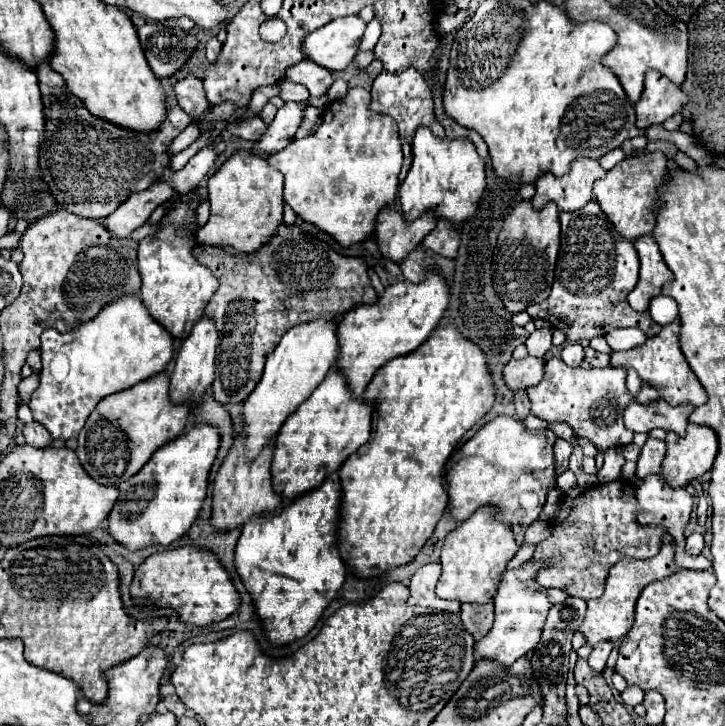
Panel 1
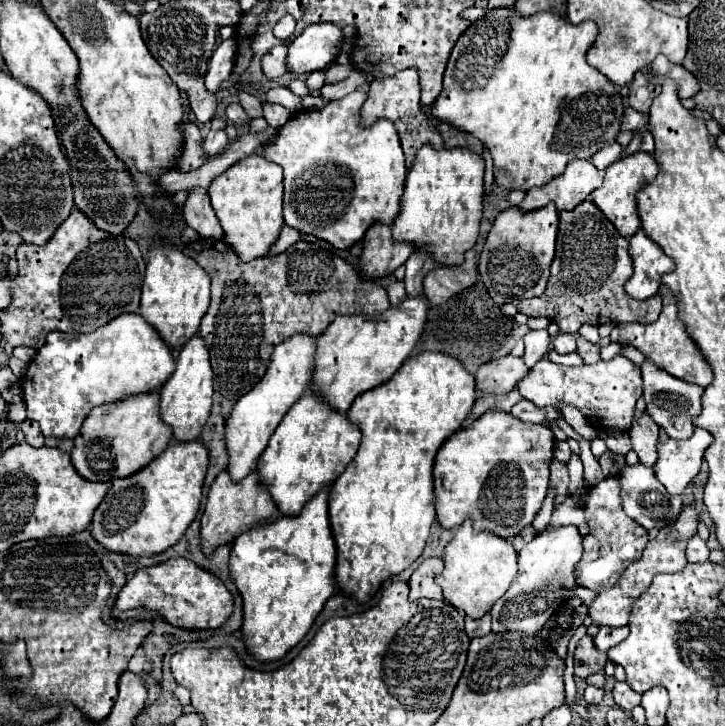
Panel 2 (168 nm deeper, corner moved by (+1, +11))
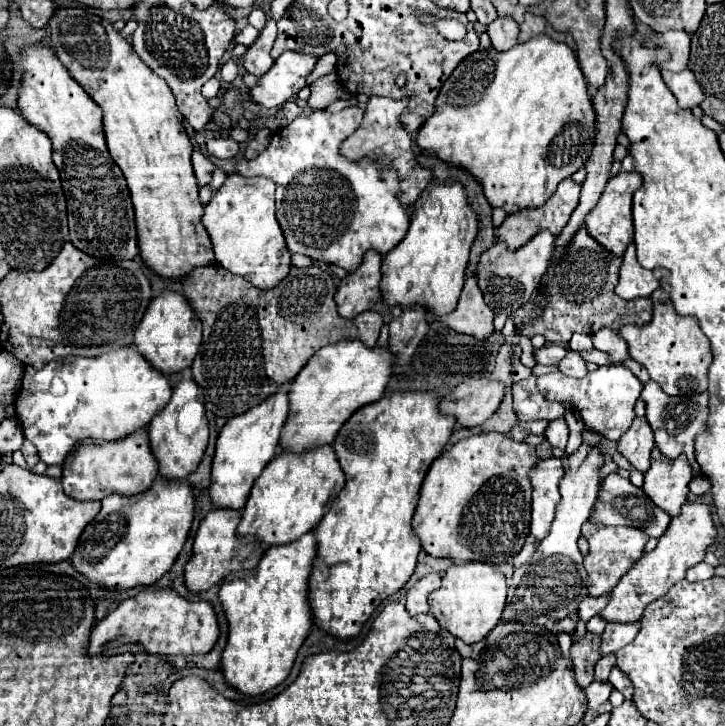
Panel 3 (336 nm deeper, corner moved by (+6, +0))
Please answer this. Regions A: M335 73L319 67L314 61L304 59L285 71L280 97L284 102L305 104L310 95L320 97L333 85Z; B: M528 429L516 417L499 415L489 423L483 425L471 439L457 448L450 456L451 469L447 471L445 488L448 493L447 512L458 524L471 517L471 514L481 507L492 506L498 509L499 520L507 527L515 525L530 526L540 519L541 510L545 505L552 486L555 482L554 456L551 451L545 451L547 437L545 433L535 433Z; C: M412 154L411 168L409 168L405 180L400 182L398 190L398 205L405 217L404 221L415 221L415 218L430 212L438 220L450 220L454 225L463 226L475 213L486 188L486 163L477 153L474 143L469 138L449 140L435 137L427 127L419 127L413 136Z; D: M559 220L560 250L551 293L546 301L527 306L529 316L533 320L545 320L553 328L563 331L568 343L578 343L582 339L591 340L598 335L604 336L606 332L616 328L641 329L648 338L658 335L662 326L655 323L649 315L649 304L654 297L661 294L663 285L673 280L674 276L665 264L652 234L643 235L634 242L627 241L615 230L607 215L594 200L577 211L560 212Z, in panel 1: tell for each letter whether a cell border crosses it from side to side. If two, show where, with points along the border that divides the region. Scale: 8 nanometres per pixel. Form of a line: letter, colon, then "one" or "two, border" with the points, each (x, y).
A: two, border (284, 80), (291, 80), (302, 84), (310, 94)
B: one
C: one
D: two, border (634, 242), (639, 272), (634, 287), (627, 294), (627, 302), (635, 310), (647, 312)

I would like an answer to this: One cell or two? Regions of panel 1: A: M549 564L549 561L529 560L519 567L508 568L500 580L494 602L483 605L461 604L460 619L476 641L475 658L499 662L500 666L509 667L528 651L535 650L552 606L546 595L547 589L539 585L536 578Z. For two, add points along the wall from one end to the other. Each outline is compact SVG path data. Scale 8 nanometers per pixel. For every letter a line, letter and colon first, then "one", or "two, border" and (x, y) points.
A: two, border (494, 602), (492, 624), (489, 630), (476, 641)

